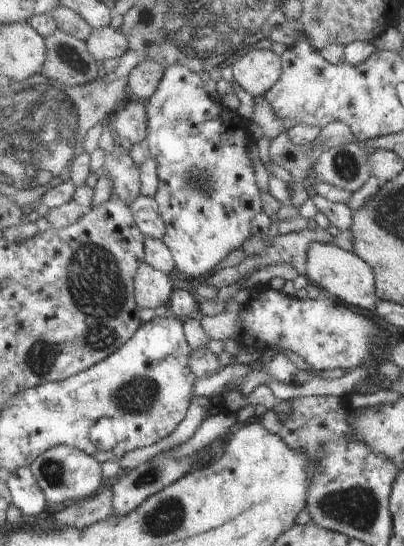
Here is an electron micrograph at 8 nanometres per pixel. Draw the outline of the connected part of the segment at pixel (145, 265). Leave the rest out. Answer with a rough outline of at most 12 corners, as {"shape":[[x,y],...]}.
{"shape":[[146,261],[135,275],[141,310],[166,306],[174,285]]}

